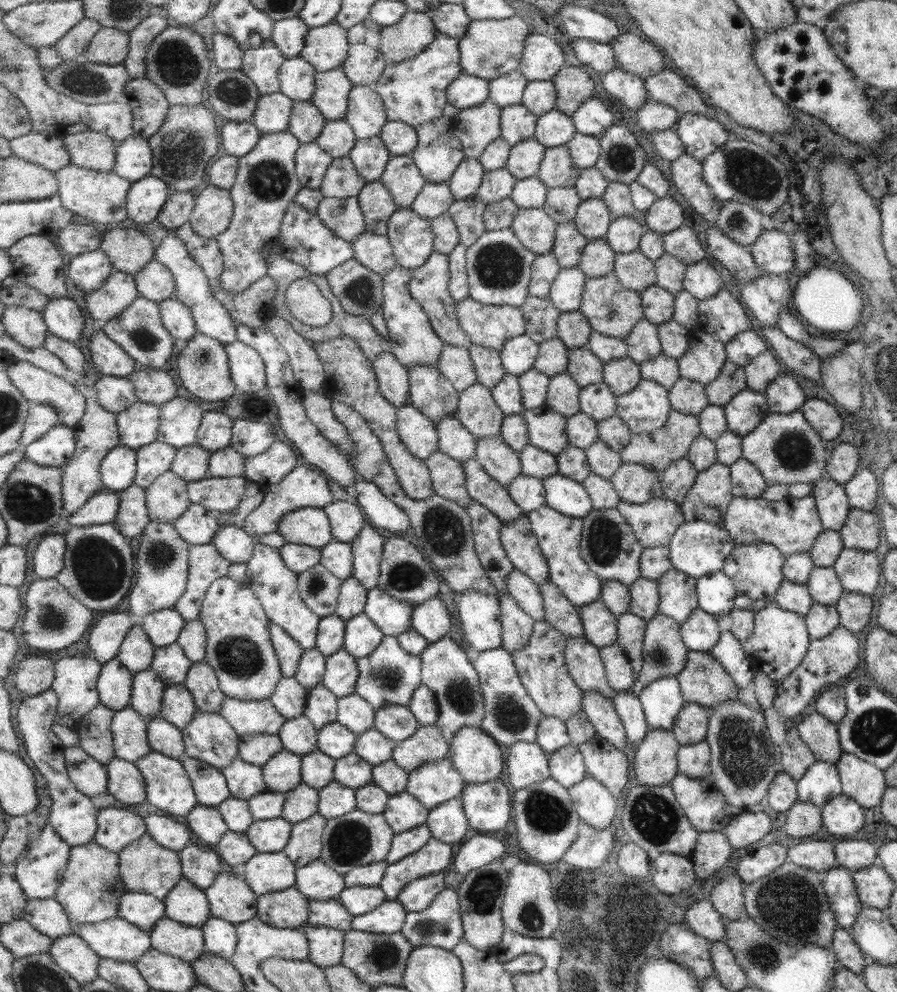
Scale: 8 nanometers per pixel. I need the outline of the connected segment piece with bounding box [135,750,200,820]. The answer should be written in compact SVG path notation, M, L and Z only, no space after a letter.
M151 751L144 758L139 759L135 764L143 773L148 802L167 812L168 815L178 819L184 819L197 805L200 804L196 789L193 786L191 777L188 775L184 764L177 758L165 756L165 753Z

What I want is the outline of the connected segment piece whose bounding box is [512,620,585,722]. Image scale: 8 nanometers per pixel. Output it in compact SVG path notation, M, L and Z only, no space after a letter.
M539 620L535 623L528 646L512 653L521 680L524 681L525 688L528 689L537 707L544 712L544 716L554 716L565 722L583 711L585 693L570 675L564 654L567 646L566 636L549 622Z

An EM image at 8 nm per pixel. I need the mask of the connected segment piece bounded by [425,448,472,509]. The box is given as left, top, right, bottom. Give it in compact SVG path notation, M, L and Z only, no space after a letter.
M437 449L425 464L432 473L432 486L435 494L451 500L466 509L471 505L472 497L466 487L464 464Z

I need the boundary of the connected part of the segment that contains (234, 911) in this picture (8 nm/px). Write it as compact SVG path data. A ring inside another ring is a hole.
M231 871L222 872L216 882L204 889L212 909L212 917L235 924L257 918L258 894L245 880L239 880Z

